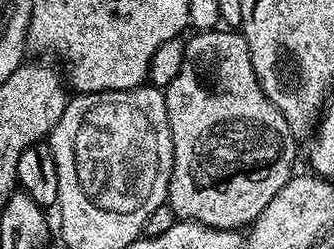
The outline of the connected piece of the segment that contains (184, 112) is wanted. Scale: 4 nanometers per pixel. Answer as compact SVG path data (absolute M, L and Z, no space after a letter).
M199 29L194 34L192 39L186 40L185 62L181 65L181 73L177 73L177 77L173 77L171 84L165 88L169 125L173 133L173 173L167 190L167 203L171 205L176 220L200 223L213 229L239 231L250 228L257 216L265 209L265 205L269 205L269 201L273 201L273 197L277 197L279 190L291 180L296 170L295 143L297 143L297 137L289 129L289 121L281 117L277 105L273 105L273 101L269 101L269 97L263 92L257 79L257 73L253 69L249 45L243 34L235 29Z

